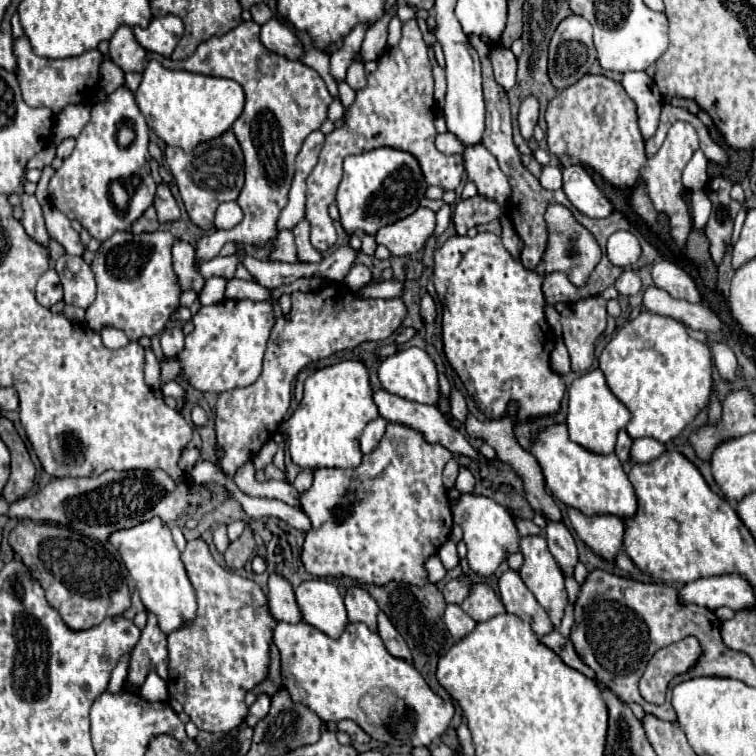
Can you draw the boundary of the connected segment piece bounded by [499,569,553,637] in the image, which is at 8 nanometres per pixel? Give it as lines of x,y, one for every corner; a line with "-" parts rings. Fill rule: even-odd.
509,569
499,577
499,595
501,595
505,609
511,615
517,615
521,621
529,623
537,637
553,629
553,623
549,621
545,609
537,603
533,593
525,587
517,571

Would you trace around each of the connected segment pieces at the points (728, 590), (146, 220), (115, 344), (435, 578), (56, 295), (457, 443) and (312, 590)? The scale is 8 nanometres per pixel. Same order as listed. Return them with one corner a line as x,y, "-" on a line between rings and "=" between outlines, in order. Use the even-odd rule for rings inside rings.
739,573
697,579
693,583
687,583
679,593
681,593
681,603
693,601
713,611
723,605
733,611
755,607
755,589
=
149,207
149,209
143,213
143,217
133,223
133,229
131,229
131,231
139,235
139,233
147,233
147,231
157,231
157,229
159,229
157,213
155,213
153,207
=
103,327
101,339
103,339
103,345
109,347
109,349
119,349
119,347
125,347
129,343
127,335
121,329
115,329
115,327
=
431,555
423,567
427,569
427,579
431,583
439,583
445,577
445,567
438,555
=
51,267
37,281
37,301
43,307
53,307
61,299
63,299
63,287
61,287
57,271
=
385,389
375,391
373,399
375,399
375,403
377,403
377,407
379,407
379,415
381,415
383,419
387,419
387,421
391,421
391,423
407,425
407,427
419,431
427,443
443,445
443,447
449,449
451,453
461,453
461,455
465,455
465,457
471,457
471,459
477,459
477,461
483,461
483,463
489,465
489,459
485,459
477,449
473,449
471,443
467,441
467,437
461,435
455,427
451,427
451,425
445,421
445,417
441,415
441,411
439,411
437,407
421,405
421,403
415,403
415,401
407,401
407,399
403,399
403,397
397,397
397,395
385,391
=
323,579
303,581
297,589
297,605
303,613
303,621
317,627
325,635
337,639
349,625
347,609
339,589

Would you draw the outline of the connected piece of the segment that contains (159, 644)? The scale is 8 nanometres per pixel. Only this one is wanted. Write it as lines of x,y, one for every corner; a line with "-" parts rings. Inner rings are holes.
147,613
147,625
143,627
141,639
131,653
125,689
141,687
147,673
151,673
151,671
155,671
155,673
159,673
159,677
167,679
167,667
169,667
167,635
159,629
157,617
153,613

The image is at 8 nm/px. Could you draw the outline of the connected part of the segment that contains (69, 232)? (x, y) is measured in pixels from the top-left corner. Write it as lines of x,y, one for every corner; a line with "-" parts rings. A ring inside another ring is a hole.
45,205
43,217
45,217
45,227
47,227
47,233
51,239
61,243
69,255
81,255
83,253
85,247
79,241
79,233
73,231
71,221
61,211
57,211
53,205

